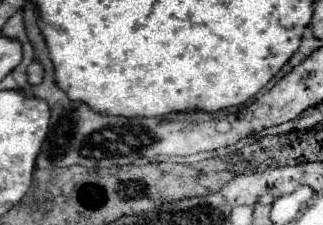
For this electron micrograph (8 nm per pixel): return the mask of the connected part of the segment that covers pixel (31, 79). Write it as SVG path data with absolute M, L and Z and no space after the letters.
M34 61L34 63L28 67L28 83L30 83L30 85L40 85L40 83L42 83L42 77L44 77L44 67Z

